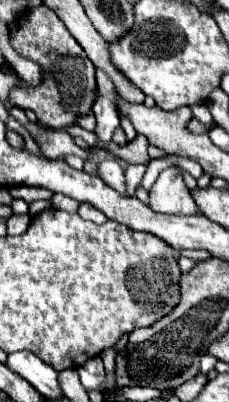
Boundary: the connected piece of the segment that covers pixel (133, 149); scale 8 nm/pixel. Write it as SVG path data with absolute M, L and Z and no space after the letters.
M137 135L135 141L131 141L131 143L123 145L123 147L119 147L119 145L115 145L115 143L109 143L107 151L111 151L115 157L119 157L119 159L131 163L131 165L139 165L139 163L147 165L149 159L151 159L151 157L147 155L147 147L149 147L149 143L145 143L145 137Z

